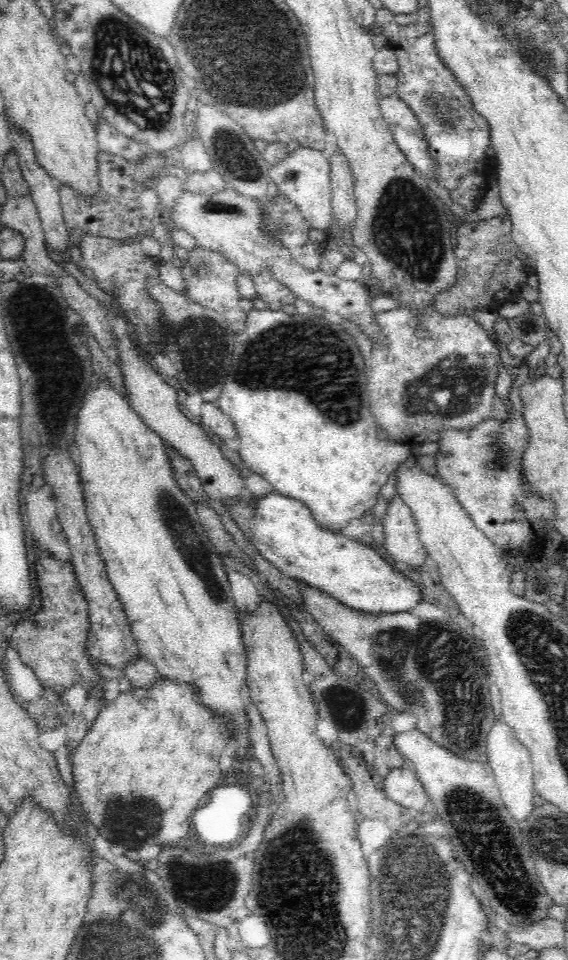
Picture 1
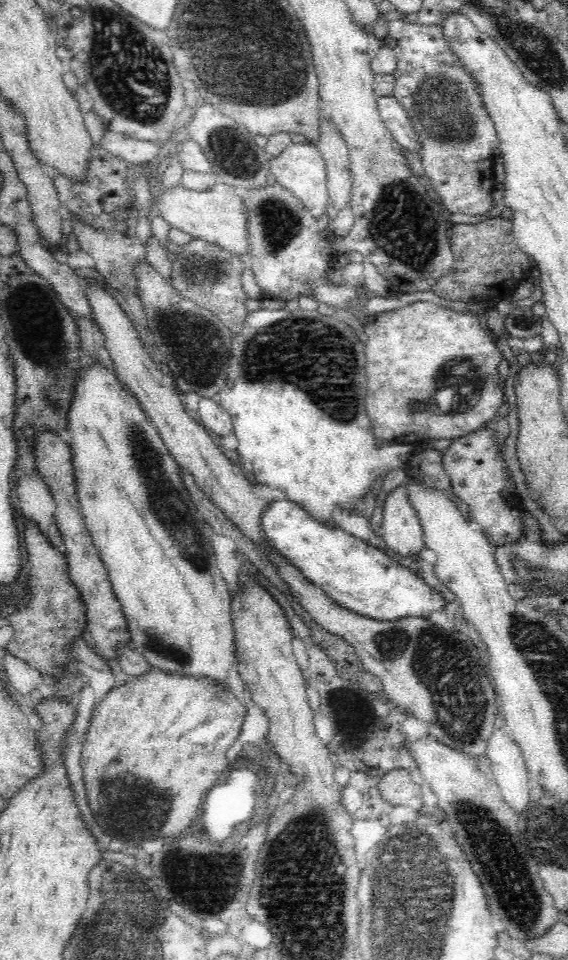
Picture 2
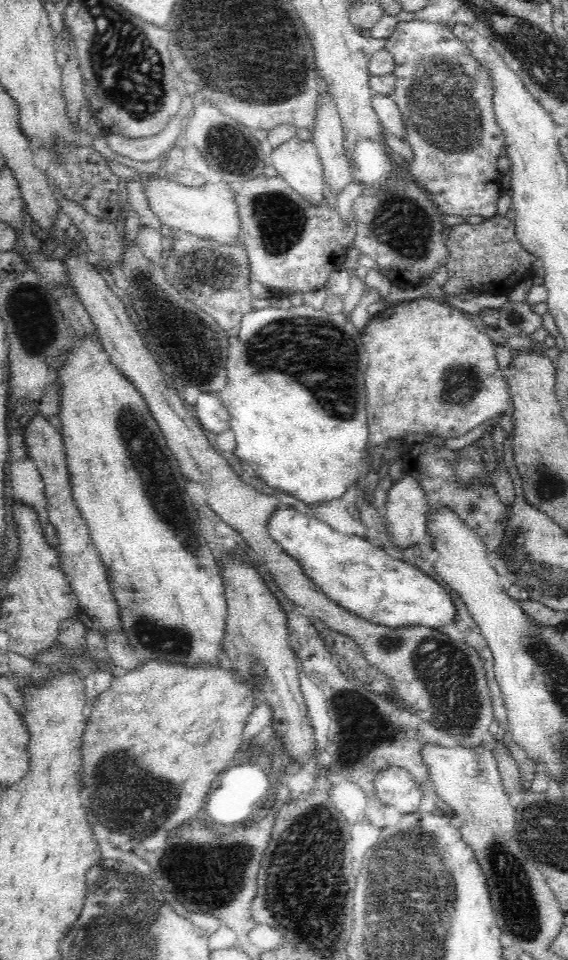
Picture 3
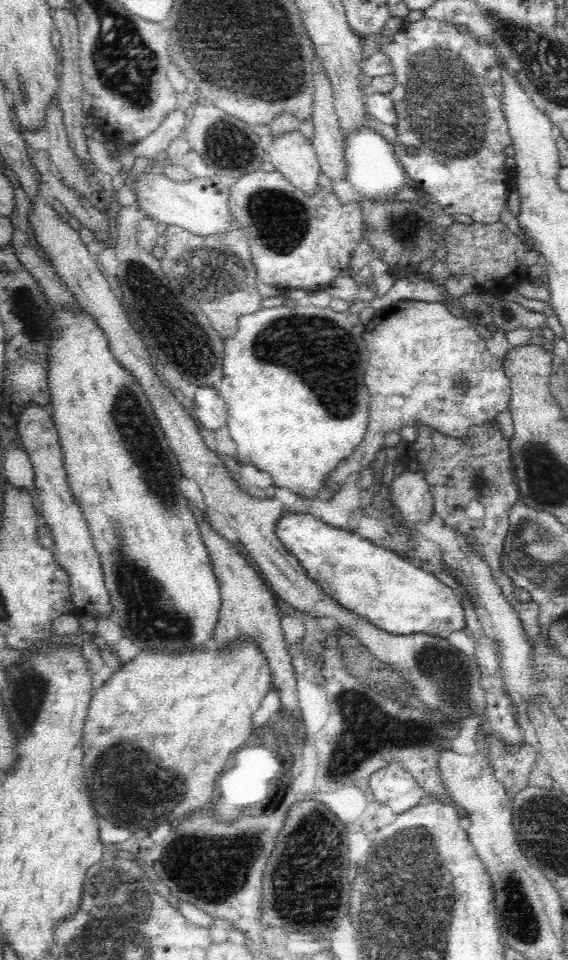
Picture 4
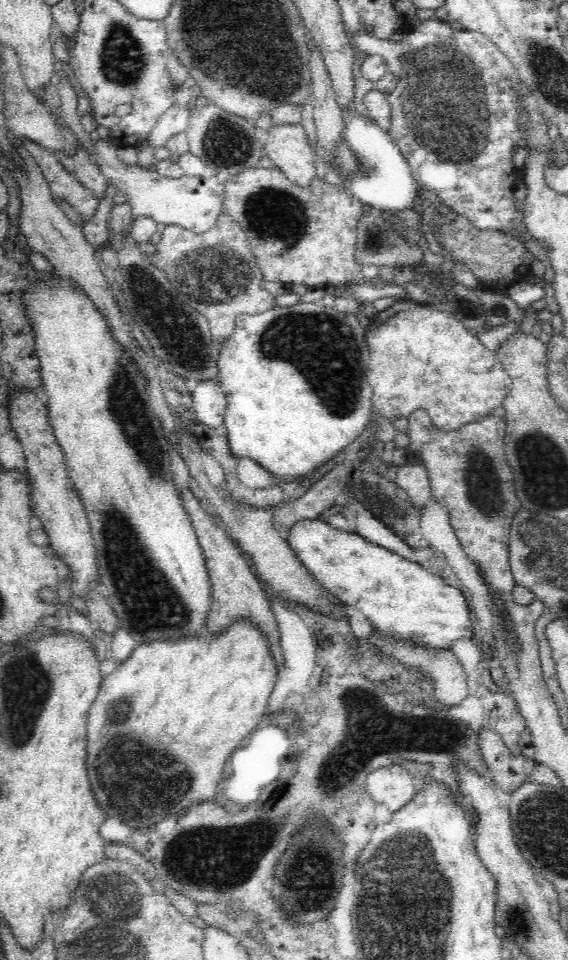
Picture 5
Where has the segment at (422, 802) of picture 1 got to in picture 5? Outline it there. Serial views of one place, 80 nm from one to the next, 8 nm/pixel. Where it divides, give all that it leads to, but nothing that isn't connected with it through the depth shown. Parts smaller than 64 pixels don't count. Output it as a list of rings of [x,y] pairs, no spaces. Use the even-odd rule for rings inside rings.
[[[389,765],[370,772],[366,780],[369,795],[378,804],[386,804],[390,812],[398,812],[414,796],[414,780],[401,765]]]

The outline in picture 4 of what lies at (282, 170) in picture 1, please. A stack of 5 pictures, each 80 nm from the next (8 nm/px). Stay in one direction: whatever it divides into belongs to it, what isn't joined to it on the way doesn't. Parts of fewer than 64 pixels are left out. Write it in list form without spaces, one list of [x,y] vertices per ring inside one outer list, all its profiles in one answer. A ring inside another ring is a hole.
[[[299,130],[276,137],[269,145],[267,160],[275,166],[276,171],[282,173],[282,176],[301,192],[314,194],[319,187],[318,176],[320,176],[321,166],[317,154],[313,149],[311,139],[304,137]]]

